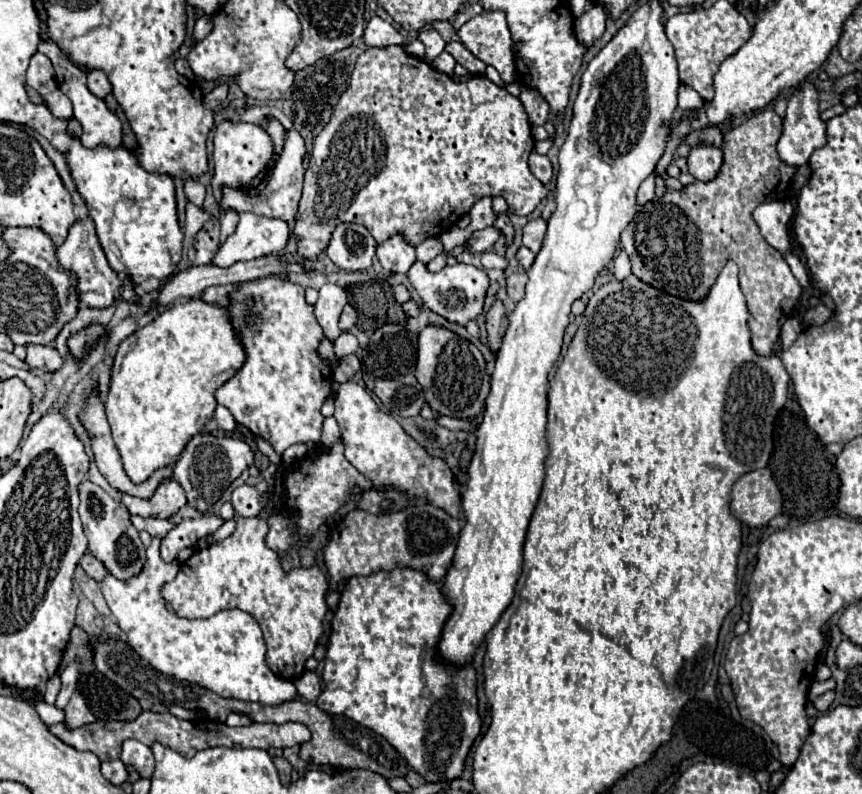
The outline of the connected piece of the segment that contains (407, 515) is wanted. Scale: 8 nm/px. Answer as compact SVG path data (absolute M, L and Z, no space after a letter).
M416 504L388 516L374 516L364 510L348 512L344 520L332 530L330 542L324 548L326 568L332 576L326 604L330 606L330 610L336 608L340 598L336 584L342 578L368 576L376 574L378 570L388 572L394 568L410 568L424 572L430 582L438 582L452 564L458 534L460 522L432 504Z

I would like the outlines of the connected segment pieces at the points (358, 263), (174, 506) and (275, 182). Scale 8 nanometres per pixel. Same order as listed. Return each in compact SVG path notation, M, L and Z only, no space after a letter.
M342 222L332 232L326 254L338 268L366 270L372 266L376 246L376 240L364 226L354 222Z
M168 478L156 488L152 498L142 500L142 498L134 498L134 496L126 494L122 498L122 502L128 506L130 514L152 516L152 518L170 518L182 506L186 506L186 494L174 478Z
M290 130L286 134L286 142L284 142L284 150L280 154L280 160L274 168L274 174L268 182L268 186L258 194L258 196L248 196L242 190L224 186L222 190L222 202L220 202L220 210L228 210L234 208L238 212L254 212L260 216L268 216L268 218L282 218L288 222L290 230L294 226L294 218L298 212L298 202L300 202L300 194L302 194L302 180L304 180L304 166L302 166L302 158L304 158L306 150L304 150L304 140L296 130Z

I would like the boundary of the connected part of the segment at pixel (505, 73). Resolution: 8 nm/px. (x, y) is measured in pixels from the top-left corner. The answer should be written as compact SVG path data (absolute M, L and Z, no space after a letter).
M504 12L474 16L458 30L458 38L478 60L492 64L506 84L514 80L514 52Z

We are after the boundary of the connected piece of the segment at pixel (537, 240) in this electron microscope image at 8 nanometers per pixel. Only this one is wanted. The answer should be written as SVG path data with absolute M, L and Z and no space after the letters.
M534 218L522 230L522 244L526 248L530 248L532 252L538 252L542 248L544 234L546 234L546 220L544 218Z

